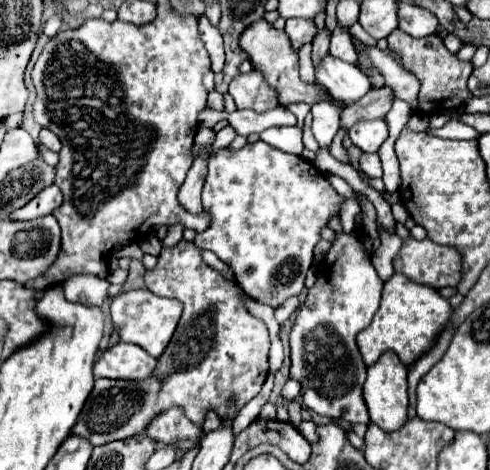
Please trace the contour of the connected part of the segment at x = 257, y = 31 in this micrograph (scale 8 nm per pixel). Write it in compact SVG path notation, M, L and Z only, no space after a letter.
M265 19L253 21L239 39L239 47L243 53L247 53L247 57L251 59L253 67L257 71L261 71L261 75L265 75L265 83L269 83L269 87L273 87L273 91L277 91L277 99L281 105L291 105L297 101L305 101L309 105L317 103L319 99L323 99L323 95L319 95L319 91L315 89L315 85L307 85L299 79L299 63L297 63L297 53L291 49L289 39L285 35L285 31L277 31L271 23L267 23Z

